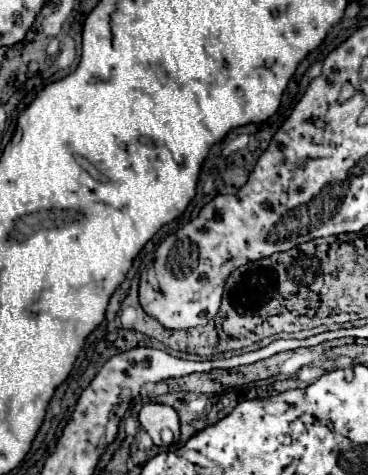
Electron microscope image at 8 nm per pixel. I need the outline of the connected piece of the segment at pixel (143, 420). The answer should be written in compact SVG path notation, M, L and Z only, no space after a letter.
M144 404L140 410L140 426L150 434L152 442L156 446L162 446L162 438L160 438L160 430L162 428L170 428L174 432L174 438L178 440L180 436L180 424L178 424L178 414L174 408L166 406L166 404Z

